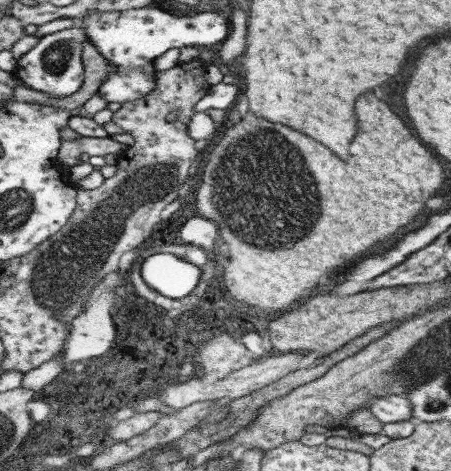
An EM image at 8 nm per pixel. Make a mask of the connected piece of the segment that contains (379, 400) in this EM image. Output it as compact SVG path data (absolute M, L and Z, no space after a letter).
M396 394L376 395L368 402L368 409L382 423L411 420L412 406L405 396Z

